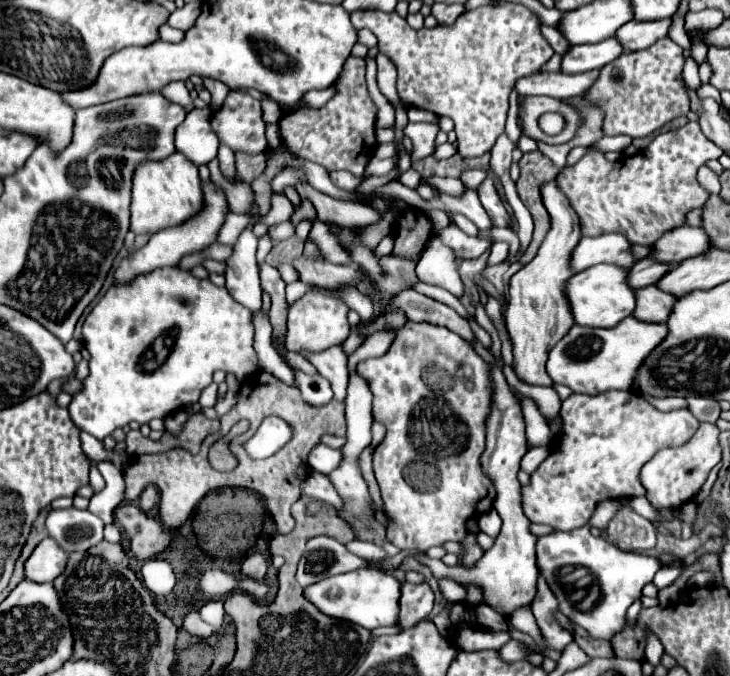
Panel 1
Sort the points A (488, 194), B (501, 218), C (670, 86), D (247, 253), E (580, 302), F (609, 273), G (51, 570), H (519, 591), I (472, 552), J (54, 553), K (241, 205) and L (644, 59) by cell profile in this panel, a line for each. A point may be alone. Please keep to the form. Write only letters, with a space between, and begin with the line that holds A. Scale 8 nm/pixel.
A B
C L
D
E F
G J
H
I
K

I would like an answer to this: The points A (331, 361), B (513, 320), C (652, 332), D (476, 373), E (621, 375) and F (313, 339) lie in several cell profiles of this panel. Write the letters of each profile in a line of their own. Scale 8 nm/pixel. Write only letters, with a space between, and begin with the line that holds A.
A
B
C E
D
F

